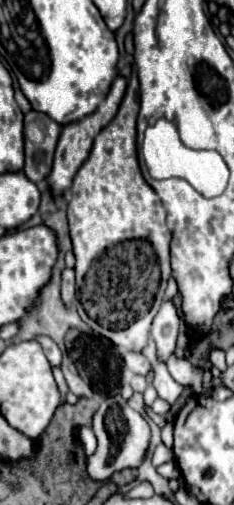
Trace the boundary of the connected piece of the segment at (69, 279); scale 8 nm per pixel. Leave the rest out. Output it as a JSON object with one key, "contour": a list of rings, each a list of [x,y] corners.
{"contour":[[[65,268],[61,274],[61,298],[65,304],[71,304],[75,298],[75,272],[73,272],[73,268]]]}

